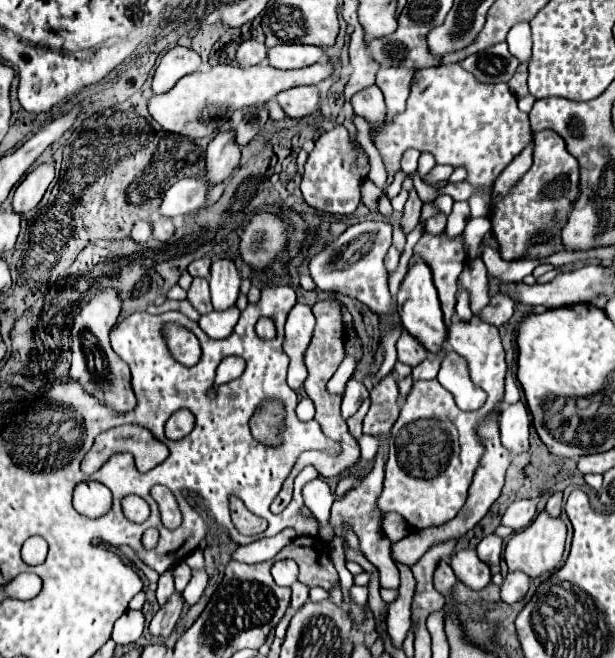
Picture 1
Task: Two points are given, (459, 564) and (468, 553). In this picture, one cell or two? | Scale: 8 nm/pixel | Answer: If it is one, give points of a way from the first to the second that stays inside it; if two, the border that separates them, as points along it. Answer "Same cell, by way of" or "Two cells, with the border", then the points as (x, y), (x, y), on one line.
Same cell, by way of (465, 559)

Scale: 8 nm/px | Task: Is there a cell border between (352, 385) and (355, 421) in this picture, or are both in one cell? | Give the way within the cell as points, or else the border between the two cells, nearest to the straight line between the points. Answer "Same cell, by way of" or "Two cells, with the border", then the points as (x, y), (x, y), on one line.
Two cells, with the border (346, 421), (351, 416), (354, 416), (361, 407), (361, 404), (368, 399)

